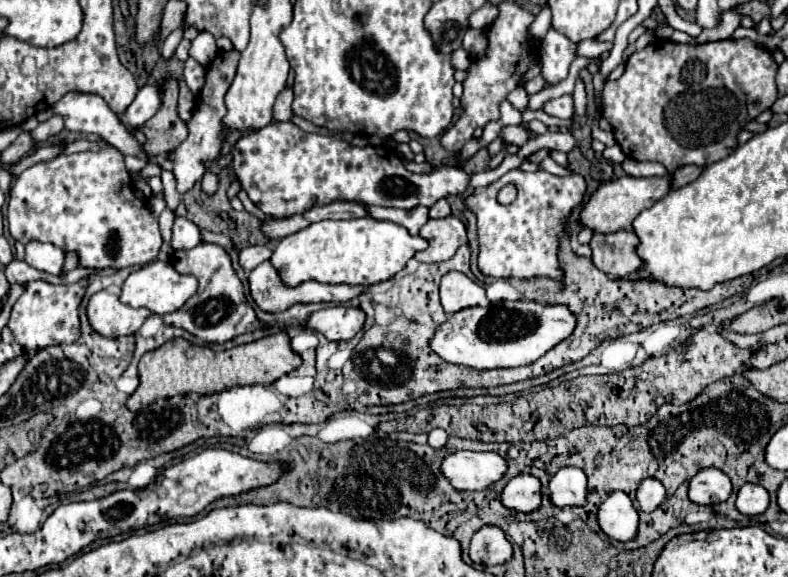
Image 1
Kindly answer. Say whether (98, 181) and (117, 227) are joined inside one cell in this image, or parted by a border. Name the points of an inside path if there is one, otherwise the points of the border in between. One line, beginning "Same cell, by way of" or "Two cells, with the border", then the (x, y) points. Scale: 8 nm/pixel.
Same cell, by way of (105, 204)

